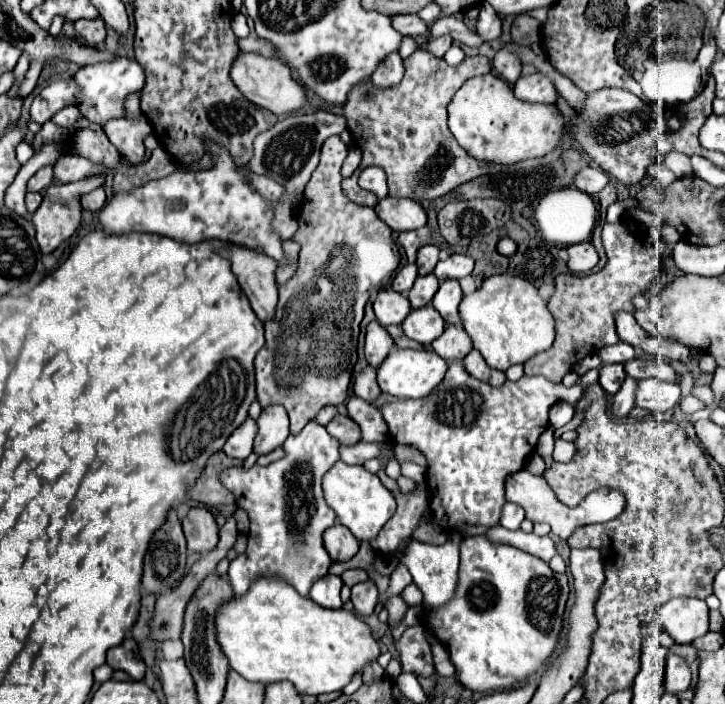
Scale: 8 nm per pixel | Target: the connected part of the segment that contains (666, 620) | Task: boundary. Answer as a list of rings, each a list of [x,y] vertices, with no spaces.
[[[671,599],[663,607],[657,609],[655,619],[667,629],[667,633],[675,639],[675,643],[693,643],[709,631],[709,607],[701,599]]]

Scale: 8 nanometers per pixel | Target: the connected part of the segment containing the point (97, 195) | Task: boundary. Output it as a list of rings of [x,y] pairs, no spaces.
[[[97,187],[91,193],[83,195],[81,197],[81,205],[83,205],[85,211],[93,211],[93,213],[99,211],[105,205],[105,191],[103,191],[103,187]]]

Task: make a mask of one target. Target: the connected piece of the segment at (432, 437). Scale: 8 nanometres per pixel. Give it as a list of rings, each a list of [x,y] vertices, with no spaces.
[[[461,361],[449,365],[445,379],[435,387],[433,393],[421,399],[403,399],[393,401],[381,407],[381,413],[389,425],[389,437],[393,435],[395,443],[417,447],[429,461],[427,467],[427,485],[431,491],[431,511],[433,525],[443,531],[457,531],[463,525],[485,525],[493,527],[501,519],[505,499],[505,477],[523,469],[525,459],[535,451],[539,435],[549,425],[549,409],[557,401],[571,399],[569,389],[555,385],[545,377],[527,377],[519,381],[505,381],[501,387],[493,387],[485,381],[469,375]]]

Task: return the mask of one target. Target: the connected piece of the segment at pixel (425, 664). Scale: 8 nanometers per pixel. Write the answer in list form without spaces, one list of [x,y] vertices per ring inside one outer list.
[[[415,625],[413,629],[405,631],[401,639],[395,641],[395,649],[399,653],[403,673],[413,673],[419,677],[435,675],[431,647],[425,641],[421,625]]]

